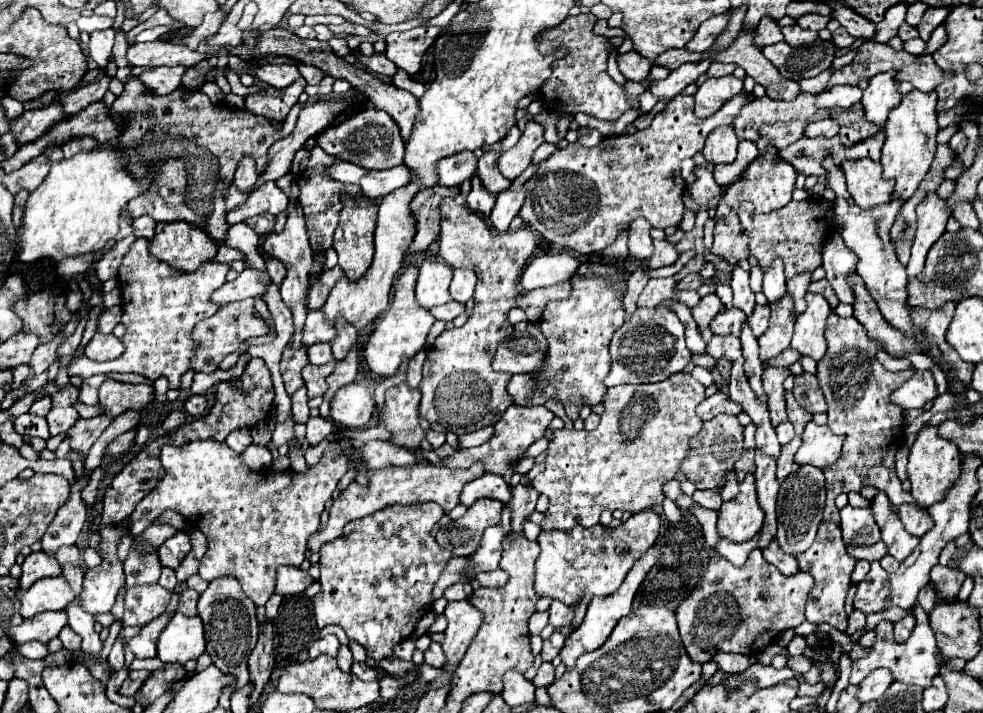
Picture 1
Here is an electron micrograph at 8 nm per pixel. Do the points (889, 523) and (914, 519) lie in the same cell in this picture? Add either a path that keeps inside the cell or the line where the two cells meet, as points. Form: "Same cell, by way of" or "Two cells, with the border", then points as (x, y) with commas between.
Two cells, with the border (899, 514), (901, 521), (904, 523), (905, 529), (911, 535), (915, 535), (915, 537), (920, 538)

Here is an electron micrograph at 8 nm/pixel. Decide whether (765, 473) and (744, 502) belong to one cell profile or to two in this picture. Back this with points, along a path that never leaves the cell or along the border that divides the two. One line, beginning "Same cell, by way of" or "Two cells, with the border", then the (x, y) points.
Two cells, with the border (754, 473), (756, 479), (757, 499), (759, 505), (761, 506), (761, 509), (765, 512), (765, 520), (762, 524), (761, 530)

